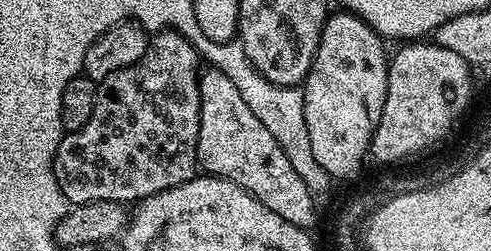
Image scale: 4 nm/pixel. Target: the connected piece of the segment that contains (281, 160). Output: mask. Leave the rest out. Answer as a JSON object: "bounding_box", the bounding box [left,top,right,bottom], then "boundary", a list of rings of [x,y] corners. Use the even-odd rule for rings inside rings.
{"bounding_box":[197,68,317,228],"boundary":[[[209,68],[200,75],[199,136],[197,137],[197,161],[206,175],[228,178],[237,186],[255,195],[271,212],[283,216],[291,224],[302,228],[313,228],[317,222],[317,210],[313,207],[314,191],[303,184],[303,176],[291,168],[291,160],[279,148],[275,136],[259,124],[255,112],[247,108],[243,96],[227,80],[223,72]]]}

